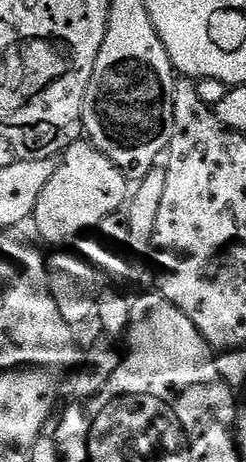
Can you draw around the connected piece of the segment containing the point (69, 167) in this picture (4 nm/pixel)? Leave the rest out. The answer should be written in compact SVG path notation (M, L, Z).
M89 140L74 142L68 149L62 151L60 161L52 172L52 180L44 184L44 192L40 192L40 200L36 200L32 225L38 229L38 234L46 242L66 242L93 231L111 212L123 209L128 201L128 175L112 160L100 151Z

